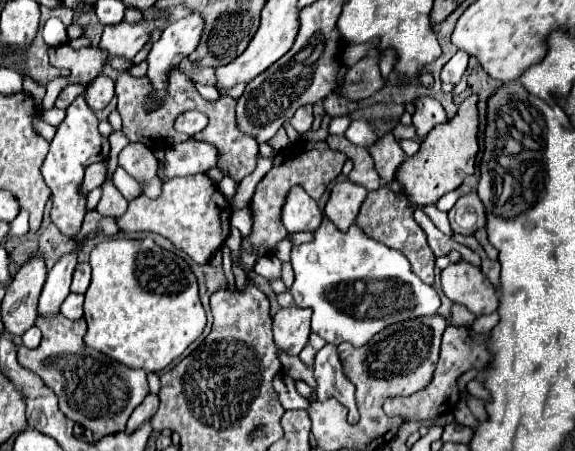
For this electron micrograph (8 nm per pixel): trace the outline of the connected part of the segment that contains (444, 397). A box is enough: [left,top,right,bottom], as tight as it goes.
[383,326,491,422]

